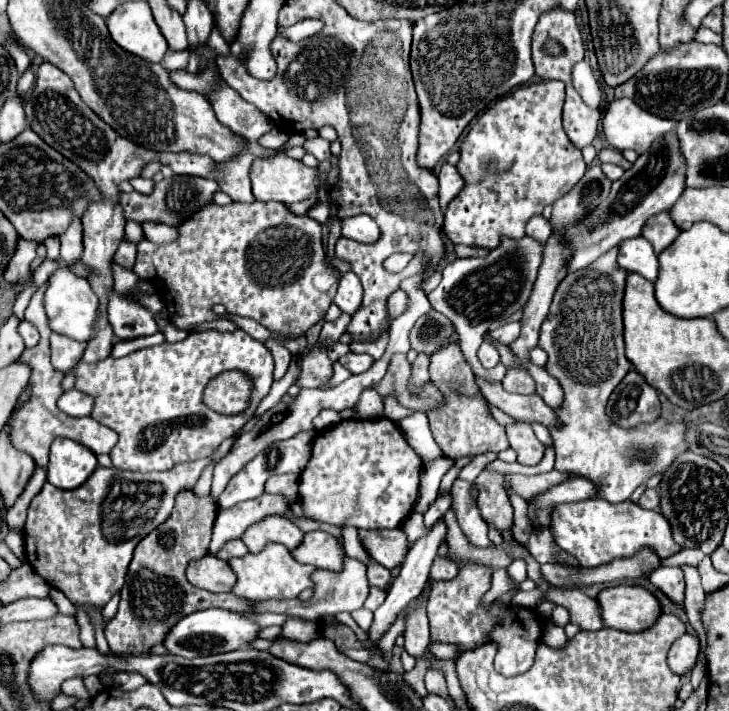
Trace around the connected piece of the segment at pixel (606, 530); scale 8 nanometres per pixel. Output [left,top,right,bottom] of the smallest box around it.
[552,498,682,568]

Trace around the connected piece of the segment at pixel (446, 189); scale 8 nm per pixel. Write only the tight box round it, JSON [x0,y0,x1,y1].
[438,164,462,210]

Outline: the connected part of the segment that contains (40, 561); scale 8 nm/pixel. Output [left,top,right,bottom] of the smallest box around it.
[24,436,234,646]

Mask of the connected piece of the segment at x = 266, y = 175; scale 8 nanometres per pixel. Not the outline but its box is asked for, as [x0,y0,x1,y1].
[250,152,318,204]

